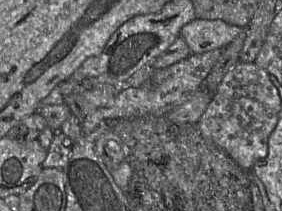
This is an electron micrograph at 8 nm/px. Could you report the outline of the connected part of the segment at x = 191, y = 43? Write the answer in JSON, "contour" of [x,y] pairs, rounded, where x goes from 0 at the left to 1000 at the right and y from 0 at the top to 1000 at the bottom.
{"contour":[[[688,90],[642,133],[635,175],[656,190],[681,256],[716,256],[794,227],[858,137],[780,90]]]}

